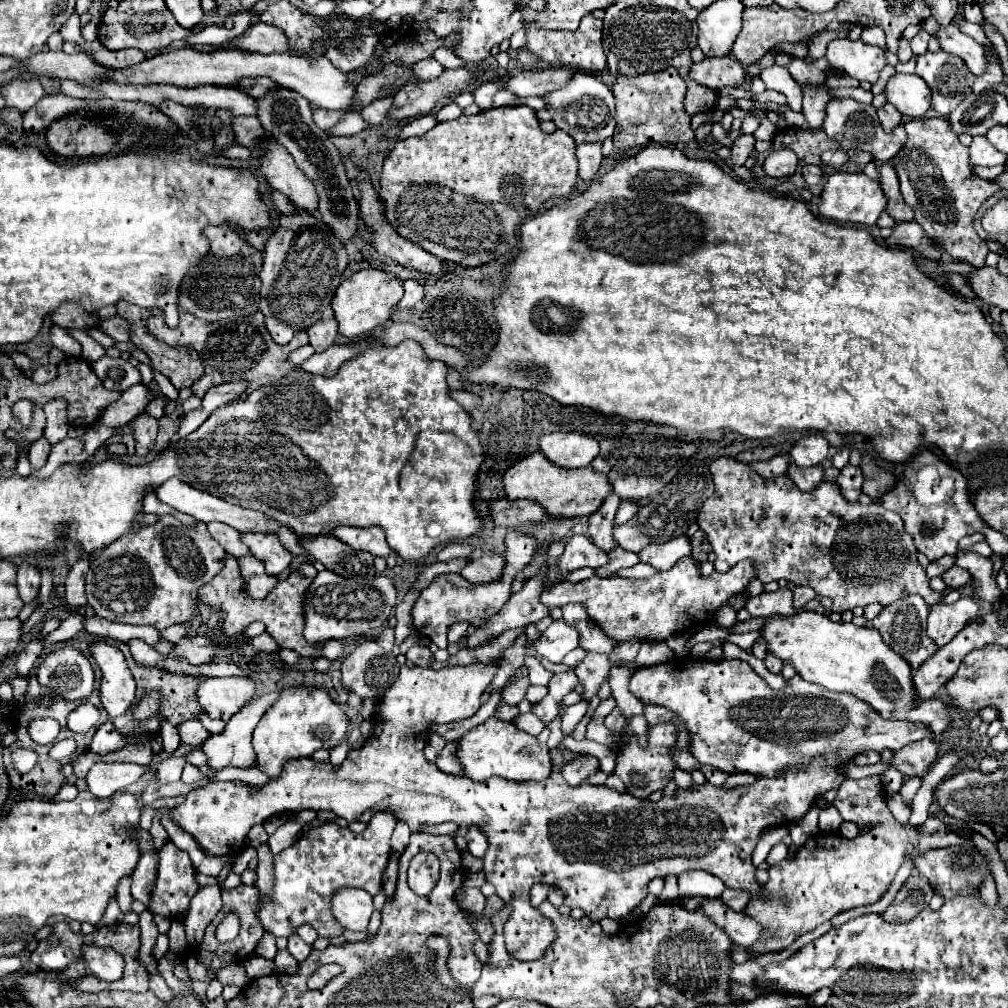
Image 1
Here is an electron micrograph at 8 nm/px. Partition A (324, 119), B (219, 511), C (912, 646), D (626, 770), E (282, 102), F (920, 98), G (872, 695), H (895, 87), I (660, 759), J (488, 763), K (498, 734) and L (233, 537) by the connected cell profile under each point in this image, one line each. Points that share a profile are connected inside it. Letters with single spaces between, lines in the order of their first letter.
A
B
C
D I
E
F H
G
J K
L

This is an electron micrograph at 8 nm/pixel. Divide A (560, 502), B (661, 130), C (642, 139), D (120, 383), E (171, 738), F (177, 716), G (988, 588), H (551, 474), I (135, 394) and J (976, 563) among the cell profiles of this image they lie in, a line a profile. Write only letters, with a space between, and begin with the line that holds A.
A H
B C
D
E
F
G J
I

